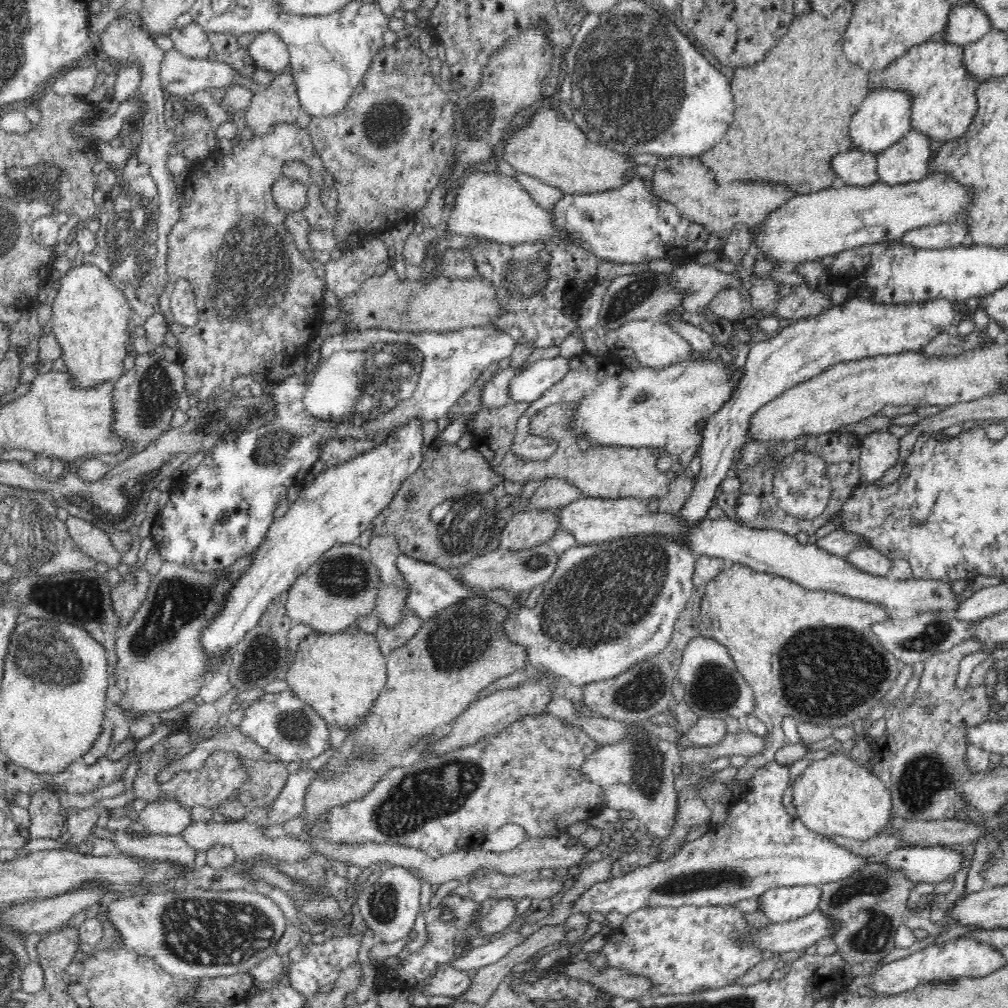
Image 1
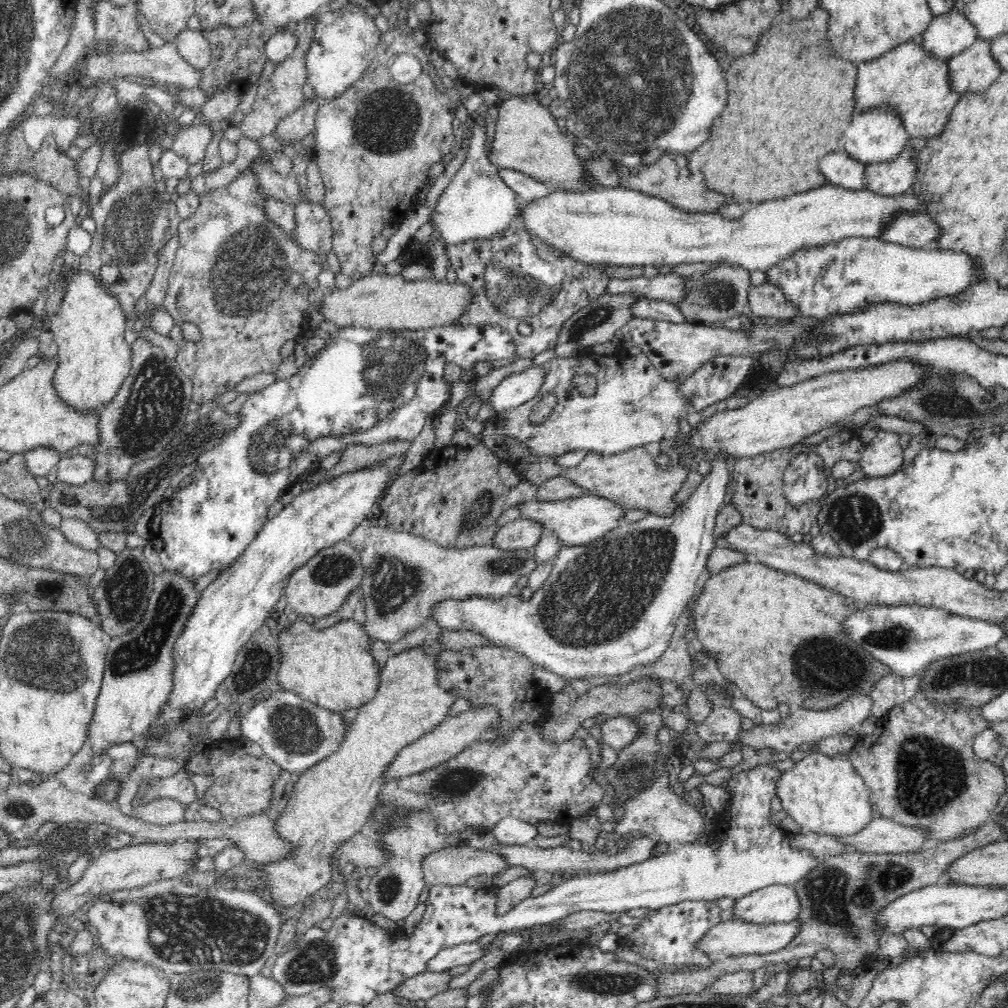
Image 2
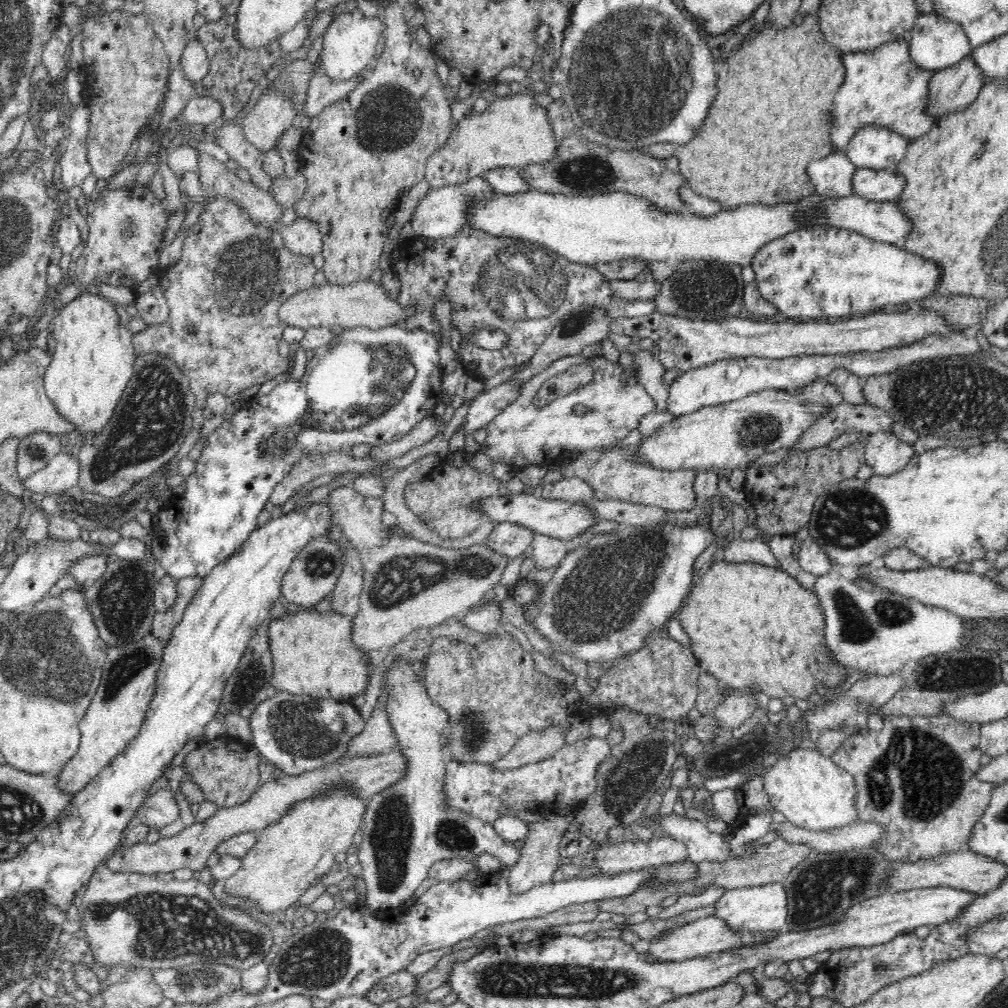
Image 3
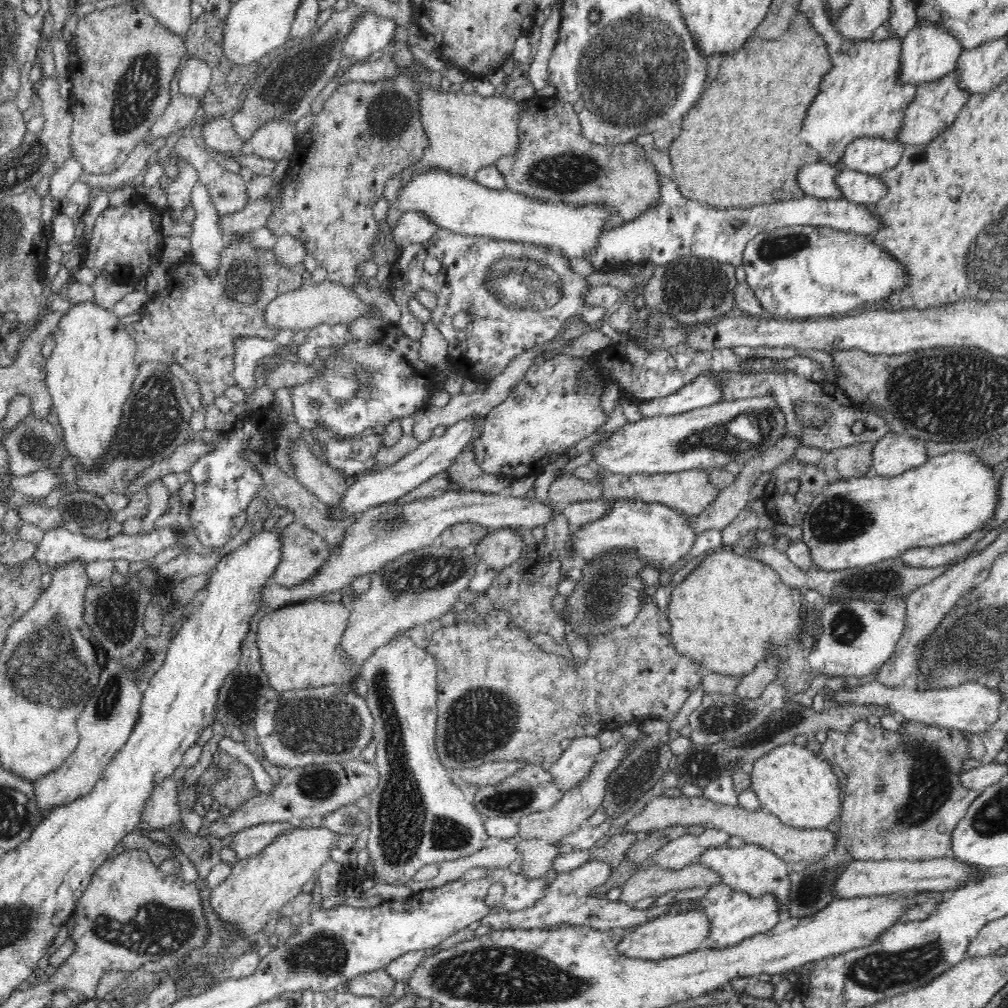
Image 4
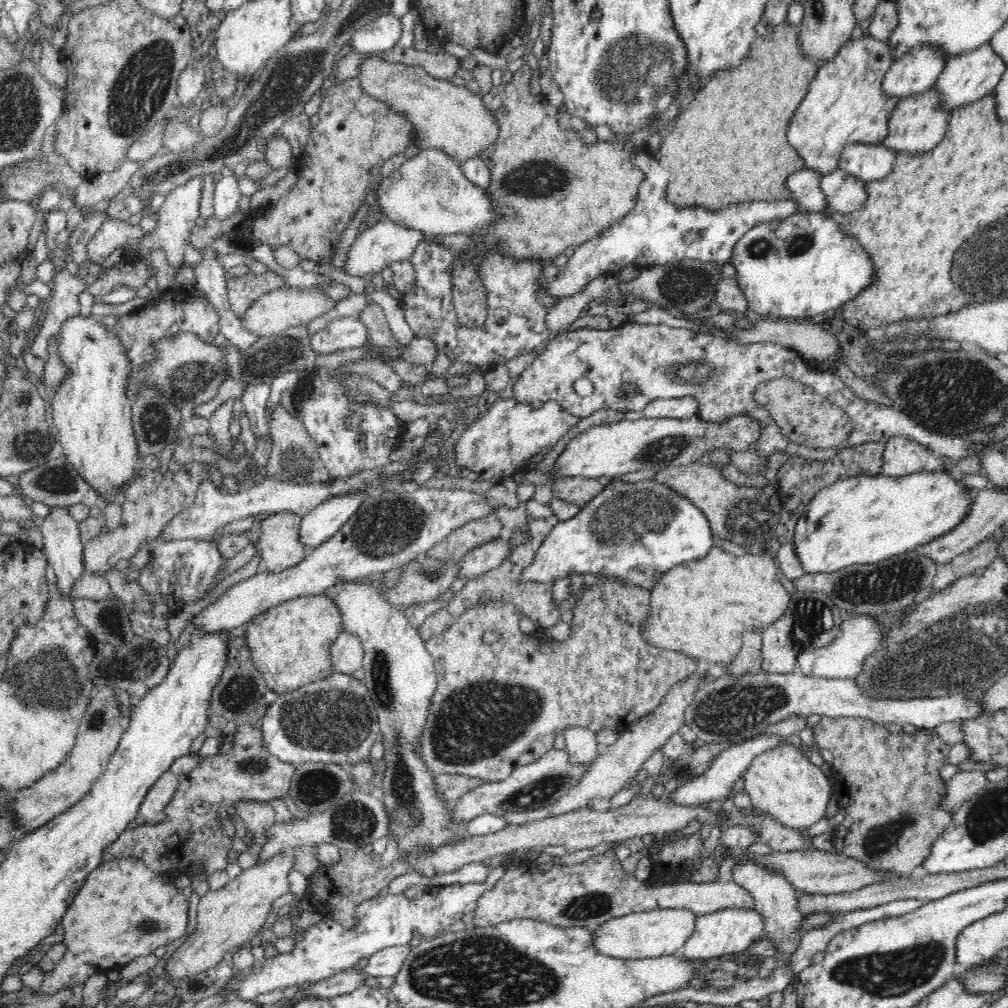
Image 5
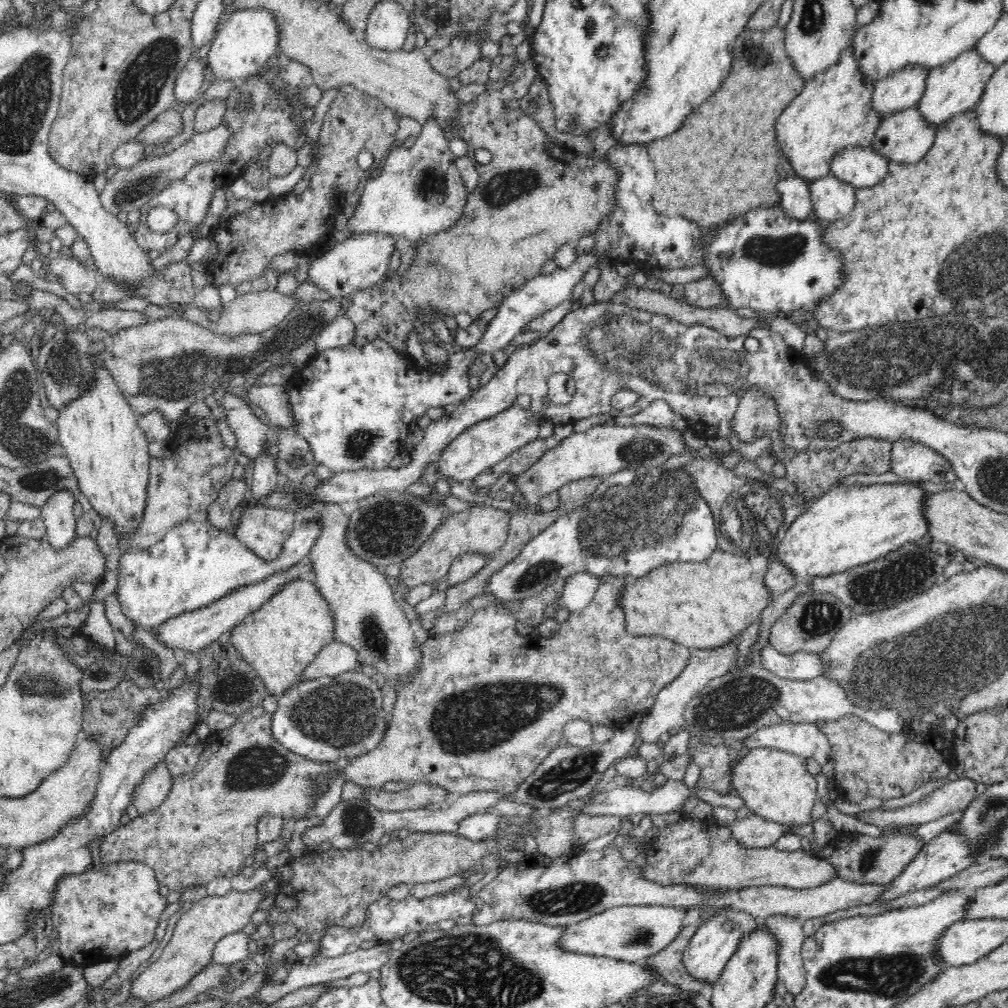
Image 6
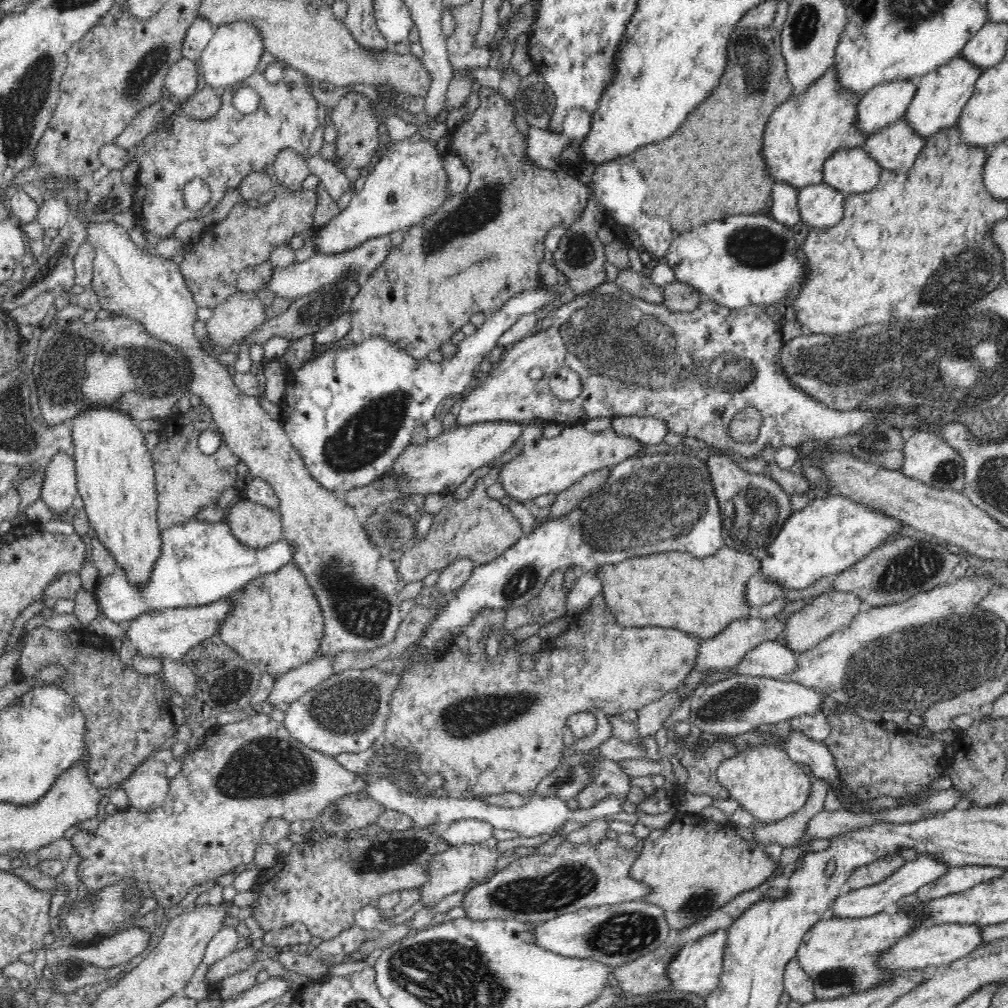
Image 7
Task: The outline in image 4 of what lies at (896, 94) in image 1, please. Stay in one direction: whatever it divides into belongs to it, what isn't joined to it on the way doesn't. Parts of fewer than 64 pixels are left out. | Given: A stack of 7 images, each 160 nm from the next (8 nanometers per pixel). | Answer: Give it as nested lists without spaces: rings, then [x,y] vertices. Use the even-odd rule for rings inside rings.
[[[862,137],[852,141],[844,151],[842,167],[855,172],[879,176],[896,167],[903,158],[905,145],[880,137]]]

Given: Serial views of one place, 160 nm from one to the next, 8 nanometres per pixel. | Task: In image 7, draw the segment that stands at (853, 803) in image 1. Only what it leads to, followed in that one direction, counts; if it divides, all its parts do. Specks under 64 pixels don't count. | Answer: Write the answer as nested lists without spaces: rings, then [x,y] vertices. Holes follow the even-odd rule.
[[[762,744],[738,752],[723,760],[717,769],[717,780],[740,807],[747,810],[760,823],[777,823],[800,810],[811,792],[810,778],[794,762],[784,748],[776,744]]]

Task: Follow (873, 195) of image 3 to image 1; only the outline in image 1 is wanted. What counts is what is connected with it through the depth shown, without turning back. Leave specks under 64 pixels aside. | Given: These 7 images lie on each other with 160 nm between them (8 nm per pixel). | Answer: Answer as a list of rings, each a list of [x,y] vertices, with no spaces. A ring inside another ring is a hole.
[[[912,129],[877,156],[879,181],[896,186],[920,182],[930,174],[930,137]]]

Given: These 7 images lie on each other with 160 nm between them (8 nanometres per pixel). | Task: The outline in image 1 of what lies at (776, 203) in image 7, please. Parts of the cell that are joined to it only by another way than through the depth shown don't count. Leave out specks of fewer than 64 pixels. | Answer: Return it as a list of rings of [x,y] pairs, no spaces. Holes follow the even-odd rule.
[[[850,148],[846,154],[838,154],[832,160],[832,169],[838,177],[838,183],[848,186],[868,187],[877,181],[877,156]]]

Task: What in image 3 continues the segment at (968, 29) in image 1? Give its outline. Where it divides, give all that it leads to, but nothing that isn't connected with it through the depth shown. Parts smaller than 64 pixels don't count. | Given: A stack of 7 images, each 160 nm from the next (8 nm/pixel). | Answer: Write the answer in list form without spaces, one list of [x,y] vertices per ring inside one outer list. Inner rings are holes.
[[[921,13],[916,18],[916,24],[909,33],[909,53],[912,61],[920,69],[936,72],[954,66],[963,58],[966,58],[972,50],[968,36],[962,29],[962,25],[938,14]]]

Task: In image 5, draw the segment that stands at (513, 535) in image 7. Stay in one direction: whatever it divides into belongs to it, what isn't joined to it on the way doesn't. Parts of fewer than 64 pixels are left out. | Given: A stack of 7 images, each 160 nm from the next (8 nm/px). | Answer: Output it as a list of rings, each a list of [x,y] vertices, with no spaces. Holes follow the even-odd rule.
[[[491,513],[486,518],[472,520],[452,530],[430,548],[425,556],[444,561],[459,561],[471,549],[505,535],[503,526],[494,513]]]

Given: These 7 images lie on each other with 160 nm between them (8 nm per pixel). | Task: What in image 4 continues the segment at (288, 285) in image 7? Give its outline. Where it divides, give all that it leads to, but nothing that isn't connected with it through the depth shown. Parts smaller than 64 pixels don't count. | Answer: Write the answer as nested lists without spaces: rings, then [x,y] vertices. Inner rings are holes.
[[[406,211],[391,230],[395,243],[400,247],[412,243],[425,243],[439,230],[424,213]]]

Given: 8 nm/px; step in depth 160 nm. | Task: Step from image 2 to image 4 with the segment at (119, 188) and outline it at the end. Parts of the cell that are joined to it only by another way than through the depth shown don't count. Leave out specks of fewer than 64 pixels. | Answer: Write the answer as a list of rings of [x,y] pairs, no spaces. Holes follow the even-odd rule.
[[[135,194],[131,200],[116,208],[107,208],[99,214],[94,226],[94,233],[90,243],[83,247],[81,266],[90,268],[95,272],[109,271],[115,275],[119,283],[136,282],[148,272],[148,267],[159,257],[164,245],[163,233],[154,225],[152,214],[156,209],[141,195]]]

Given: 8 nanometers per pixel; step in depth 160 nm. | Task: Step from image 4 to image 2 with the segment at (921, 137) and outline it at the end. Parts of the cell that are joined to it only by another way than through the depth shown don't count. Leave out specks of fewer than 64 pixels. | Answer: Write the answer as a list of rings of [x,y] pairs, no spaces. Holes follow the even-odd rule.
[[[977,38],[972,46],[948,62],[950,89],[963,95],[986,90],[1002,74],[990,51],[991,40]]]

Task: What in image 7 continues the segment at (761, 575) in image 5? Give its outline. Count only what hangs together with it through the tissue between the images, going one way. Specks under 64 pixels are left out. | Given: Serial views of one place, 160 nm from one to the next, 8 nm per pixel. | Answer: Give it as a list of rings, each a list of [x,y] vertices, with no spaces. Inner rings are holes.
[[[726,547],[704,558],[696,558],[685,552],[664,552],[626,558],[616,564],[600,566],[595,576],[602,580],[601,592],[604,601],[620,625],[630,628],[644,625],[678,629],[703,641],[715,638],[730,622],[751,614],[750,605],[746,601],[746,582],[752,574],[759,571],[760,559],[755,555]]]

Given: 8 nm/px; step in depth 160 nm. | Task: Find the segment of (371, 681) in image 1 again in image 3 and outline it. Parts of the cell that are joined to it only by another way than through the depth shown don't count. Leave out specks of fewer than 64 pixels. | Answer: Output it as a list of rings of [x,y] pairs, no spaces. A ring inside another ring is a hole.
[[[314,608],[305,609],[296,614],[283,616],[282,618],[267,621],[265,627],[268,632],[268,638],[265,640],[267,645],[270,645],[270,653],[272,653],[272,663],[274,664],[274,674],[272,674],[272,686],[278,691],[285,691],[293,695],[307,694],[309,698],[332,698],[338,702],[350,703],[356,697],[365,696],[367,684],[372,676],[373,663],[369,658],[369,654],[359,650],[352,641],[352,618],[333,612],[333,610],[324,610],[323,612],[316,611]]]

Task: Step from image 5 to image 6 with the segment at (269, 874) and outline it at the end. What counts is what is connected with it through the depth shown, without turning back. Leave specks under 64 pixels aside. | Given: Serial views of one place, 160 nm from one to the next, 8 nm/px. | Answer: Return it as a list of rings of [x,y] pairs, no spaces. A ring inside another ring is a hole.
[[[272,877],[256,889],[246,892],[230,890],[223,895],[207,895],[192,903],[187,911],[182,912],[182,917],[158,960],[151,963],[131,984],[130,998],[156,1003],[172,994],[172,991],[186,986],[195,974],[212,964],[212,950],[216,942],[228,934],[242,931],[251,923],[251,916],[258,910],[258,904],[266,896],[276,895],[278,892],[278,878]]]

